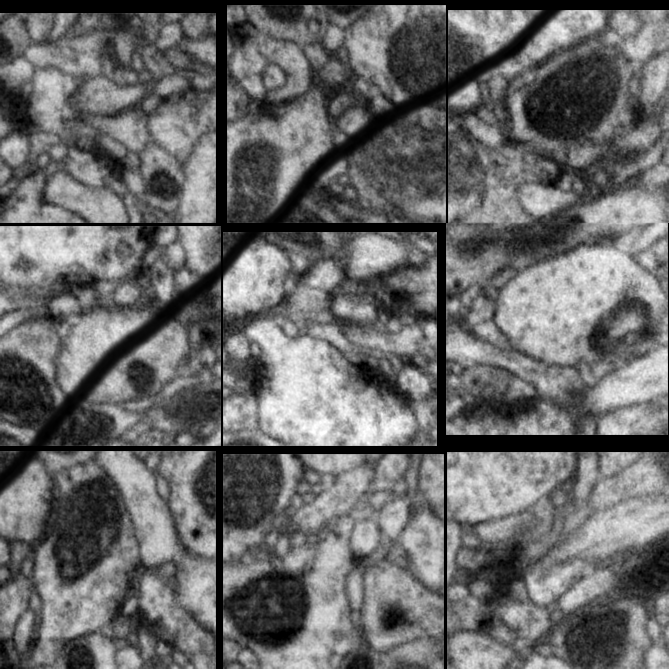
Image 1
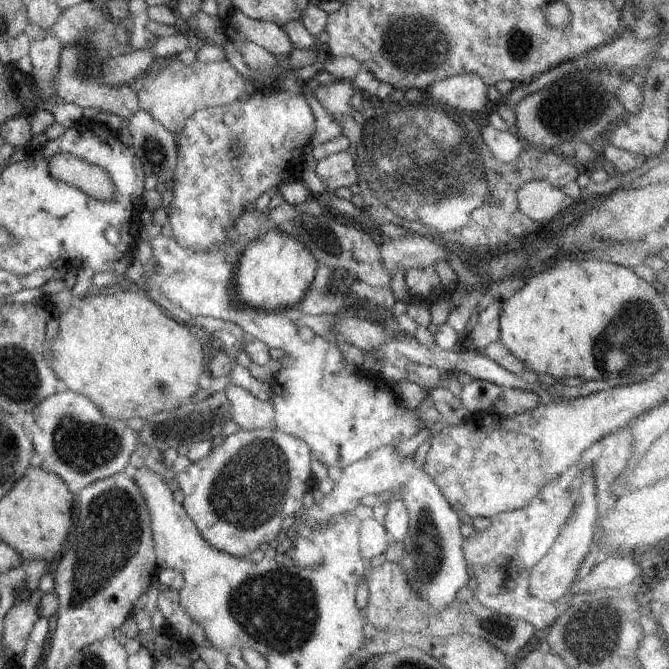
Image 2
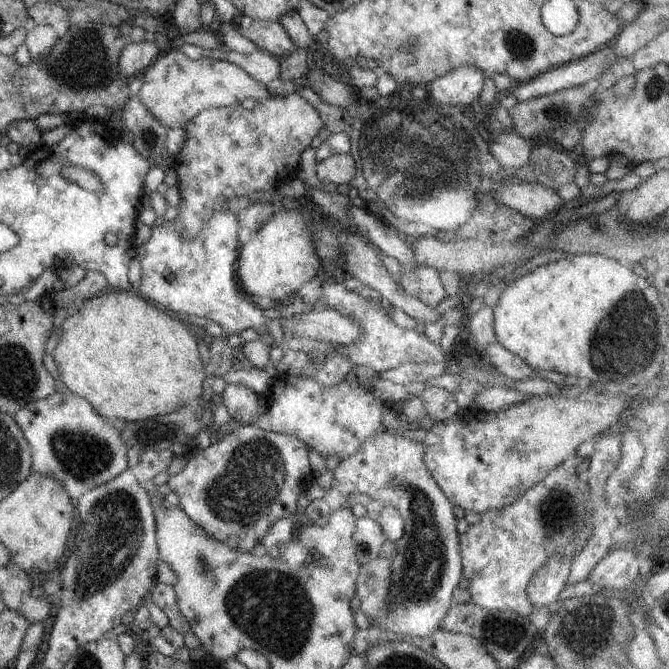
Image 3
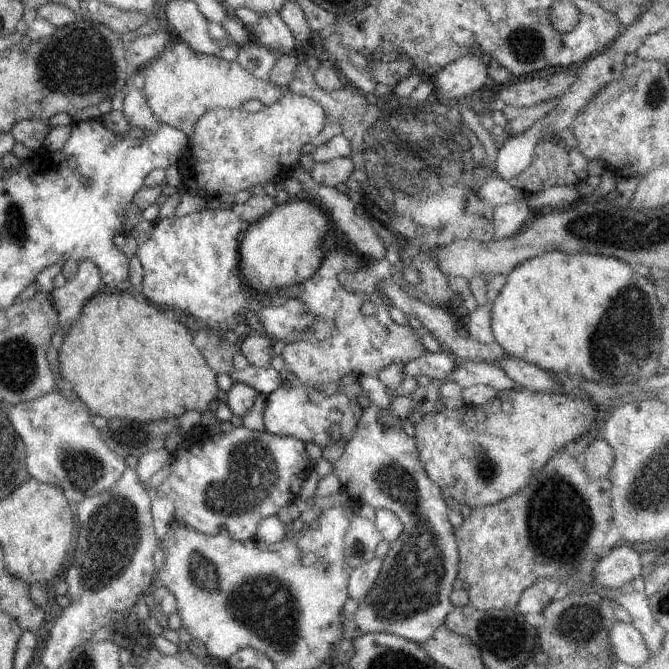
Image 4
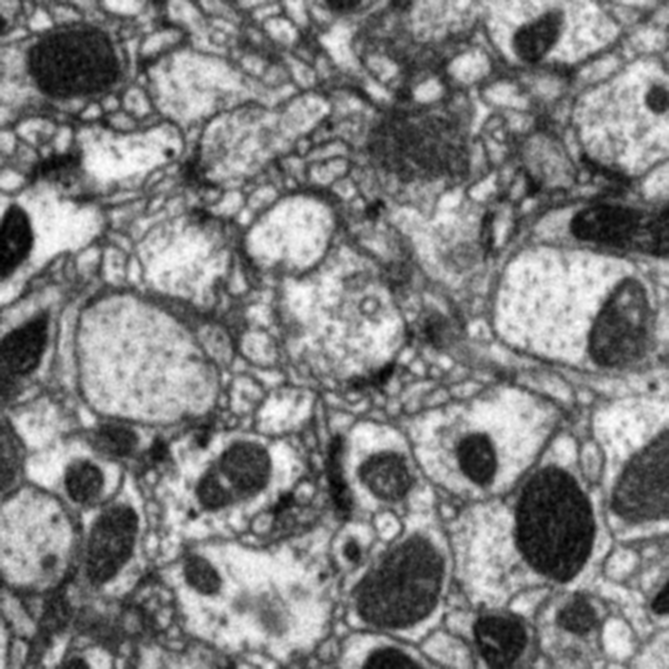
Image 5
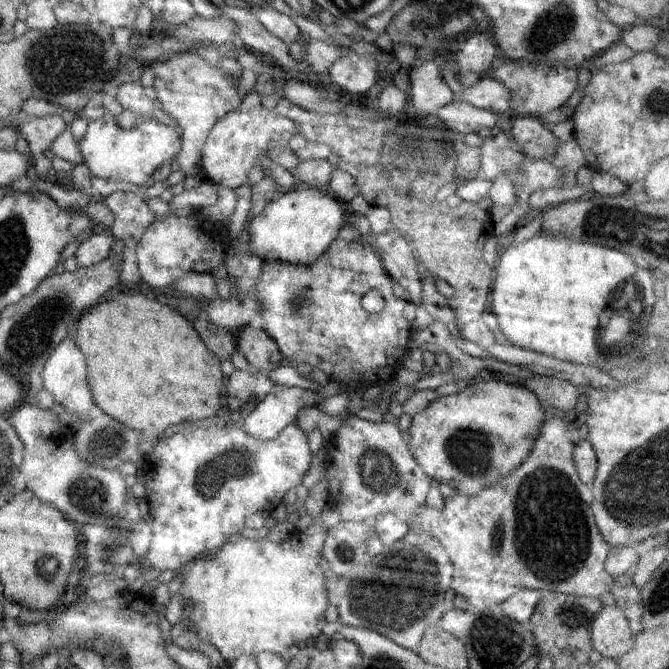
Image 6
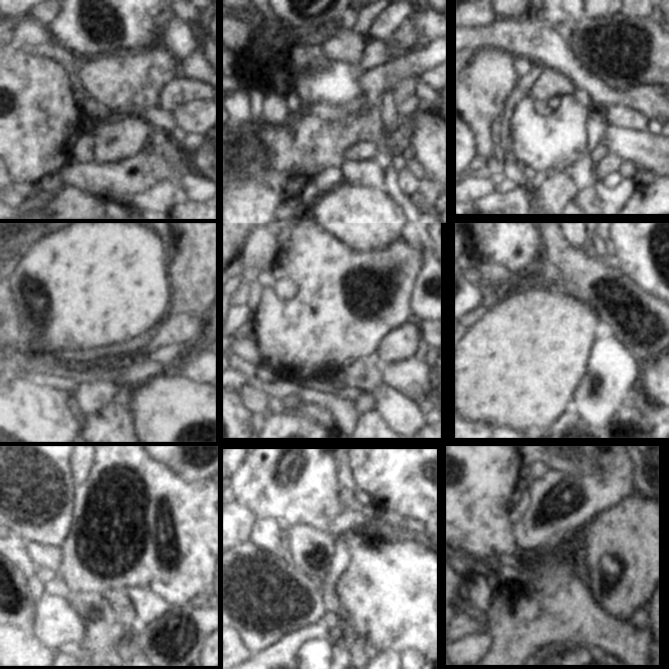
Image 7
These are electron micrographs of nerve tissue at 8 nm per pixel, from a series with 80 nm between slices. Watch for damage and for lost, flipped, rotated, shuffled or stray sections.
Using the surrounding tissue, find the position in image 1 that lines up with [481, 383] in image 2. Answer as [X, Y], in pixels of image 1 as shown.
[474, 365]

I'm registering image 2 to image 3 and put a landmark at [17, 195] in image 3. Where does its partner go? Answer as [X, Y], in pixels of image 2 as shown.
[17, 195]

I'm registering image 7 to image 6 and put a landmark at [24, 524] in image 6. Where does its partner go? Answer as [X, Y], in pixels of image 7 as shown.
[634, 519]

